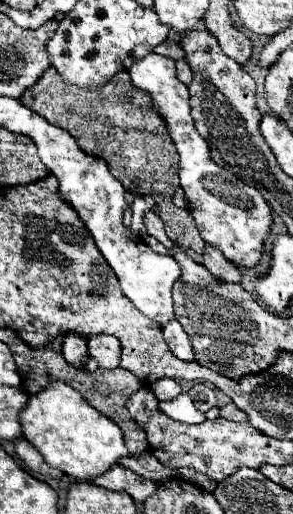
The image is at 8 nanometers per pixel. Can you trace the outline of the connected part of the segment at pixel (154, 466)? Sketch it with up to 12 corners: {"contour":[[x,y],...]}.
{"contour":[[151,452],[127,456],[121,466],[155,482],[175,478]]}

